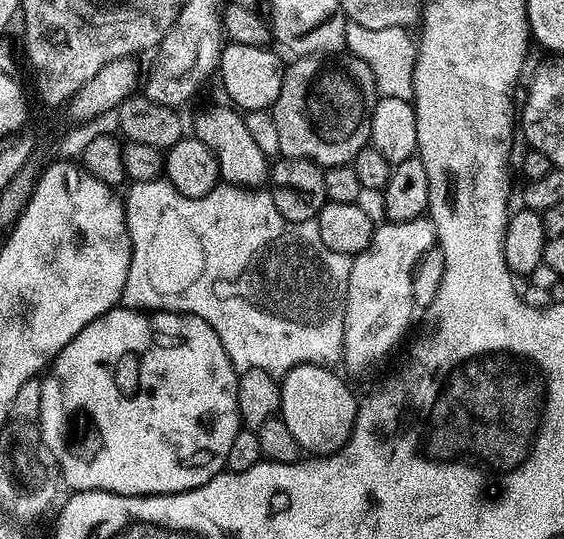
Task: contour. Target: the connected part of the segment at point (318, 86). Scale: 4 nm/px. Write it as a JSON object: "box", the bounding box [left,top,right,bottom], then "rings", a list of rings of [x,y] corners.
{"box":[272,54,379,169],"rings":[[[311,54],[299,56],[295,64],[285,69],[280,94],[272,109],[276,130],[280,137],[282,156],[295,156],[311,160],[323,169],[337,164],[350,164],[360,150],[370,144],[370,127],[374,105],[379,99],[372,70],[366,62],[351,54]]]}

